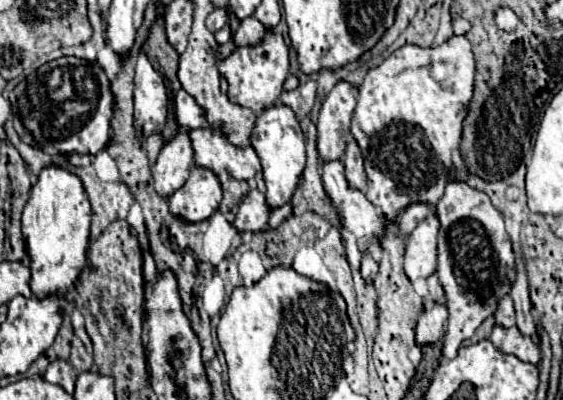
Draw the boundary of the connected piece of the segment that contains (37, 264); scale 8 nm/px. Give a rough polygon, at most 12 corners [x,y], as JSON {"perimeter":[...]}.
{"perimeter":[[45,165],[21,231],[35,297],[65,295],[87,259],[81,179]]}

